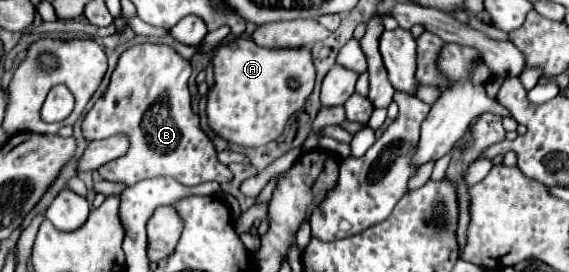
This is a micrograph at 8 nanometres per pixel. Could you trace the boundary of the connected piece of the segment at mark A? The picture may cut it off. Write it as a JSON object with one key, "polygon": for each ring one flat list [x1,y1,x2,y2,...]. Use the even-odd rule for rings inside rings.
{"polygon":[[243,35,243,37,231,39,227,45,223,43,215,49,213,77,215,77,215,83,213,83,211,91,207,93,207,107,205,107,207,125,211,127,211,131,215,135,225,139,227,143,253,149,253,147,261,147,261,145,267,145,269,141,277,139,283,133,289,117,305,105,305,101,309,99,309,95,313,93,313,87,315,87,315,65,313,65,309,47,267,49,267,47,257,47,247,35],[291,77,301,83,301,87,297,91,291,91,287,87,287,81]]}

